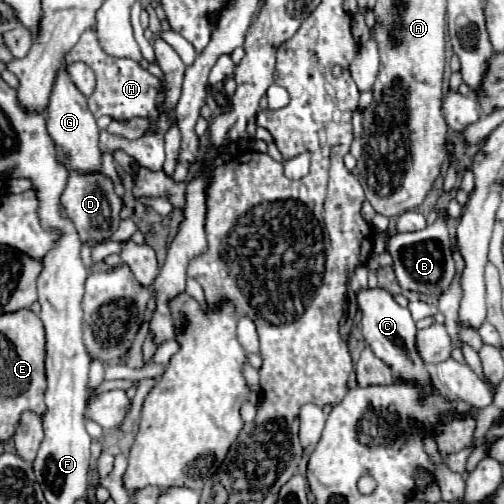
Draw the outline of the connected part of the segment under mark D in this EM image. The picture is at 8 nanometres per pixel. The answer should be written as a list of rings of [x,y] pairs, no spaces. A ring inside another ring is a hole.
[[[70,169],[66,189],[60,195],[60,203],[64,207],[64,213],[74,223],[82,241],[104,239],[104,237],[112,235],[120,225],[120,211],[124,207],[122,199],[114,191],[114,181],[106,173],[102,173],[102,171],[80,173],[80,171],[74,171],[74,169]]]

